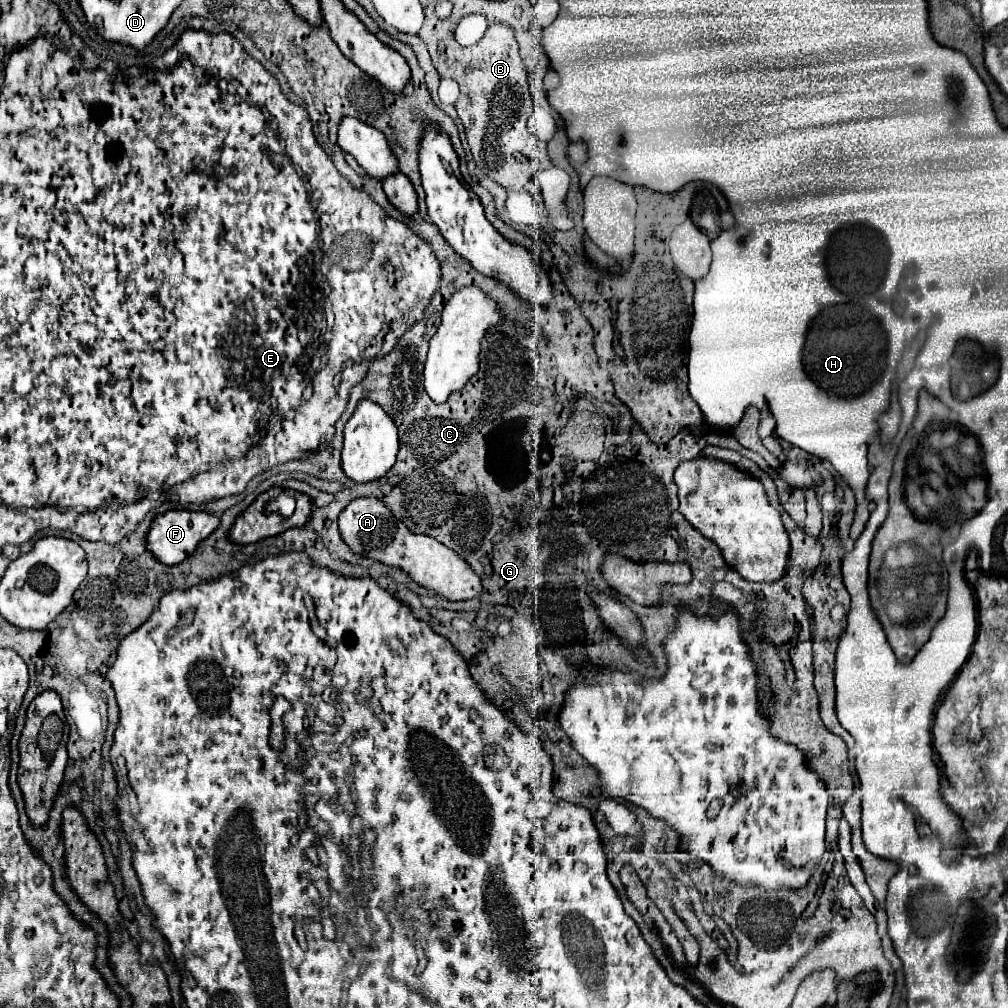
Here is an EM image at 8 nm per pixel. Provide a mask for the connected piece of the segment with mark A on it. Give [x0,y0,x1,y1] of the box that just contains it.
[338,497,482,601]

